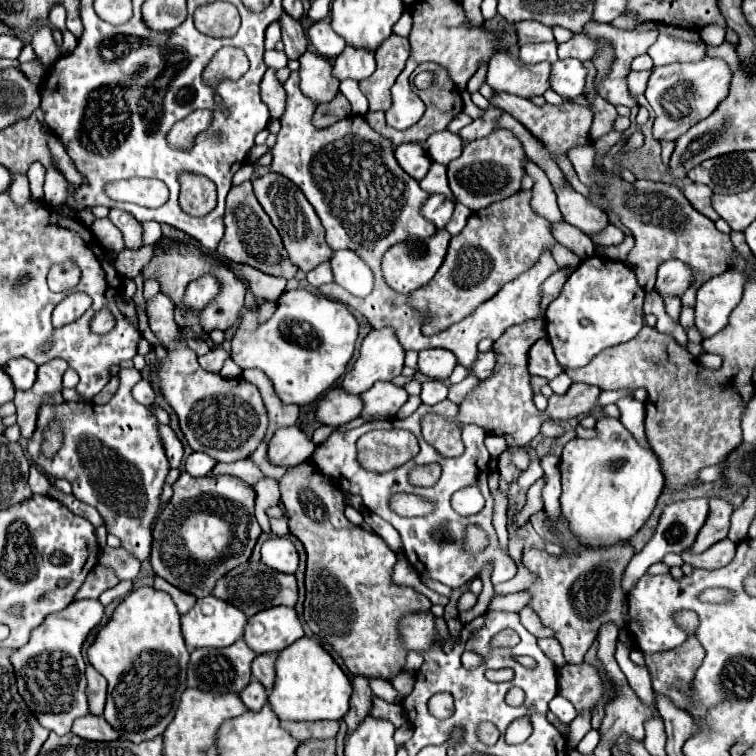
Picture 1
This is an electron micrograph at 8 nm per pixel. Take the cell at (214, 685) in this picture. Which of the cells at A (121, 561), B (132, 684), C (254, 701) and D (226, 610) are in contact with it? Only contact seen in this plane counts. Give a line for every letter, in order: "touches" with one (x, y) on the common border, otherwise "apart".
A: apart
B: touches (186, 669)
C: touches (245, 686)
D: touches (217, 647)

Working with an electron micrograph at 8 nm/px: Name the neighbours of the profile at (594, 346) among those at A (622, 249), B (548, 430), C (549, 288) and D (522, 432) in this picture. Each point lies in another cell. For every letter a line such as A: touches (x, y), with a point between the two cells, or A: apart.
A: touches (609, 258)
B: apart
C: touches (560, 291)
D: touches (544, 326)

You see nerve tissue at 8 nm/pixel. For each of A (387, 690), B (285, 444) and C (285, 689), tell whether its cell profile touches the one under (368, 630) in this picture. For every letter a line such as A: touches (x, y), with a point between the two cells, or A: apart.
A: touches (380, 678)
B: touches (297, 464)
C: touches (318, 641)

